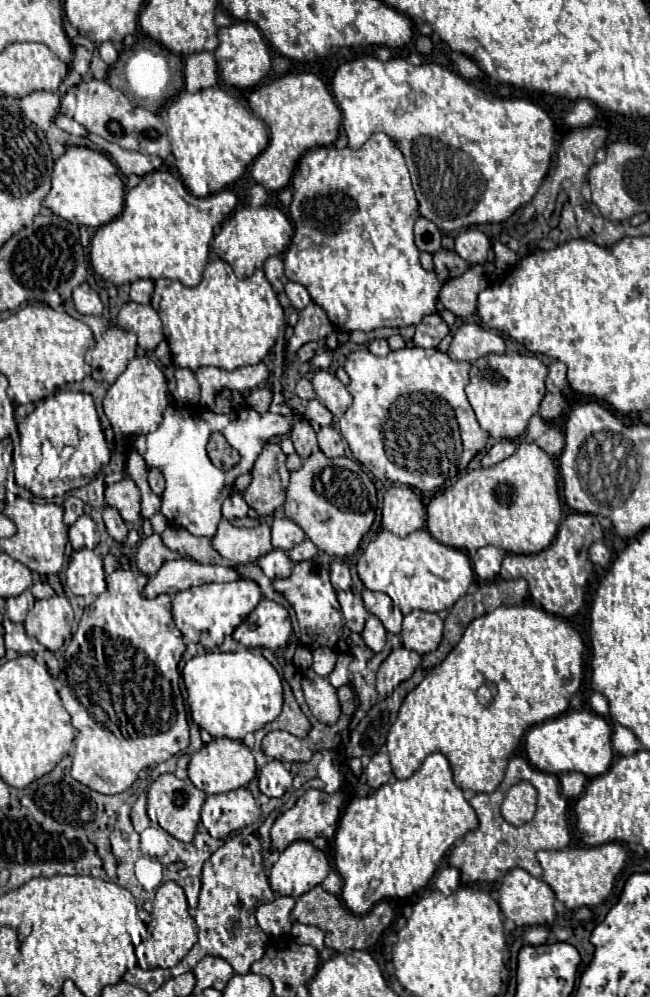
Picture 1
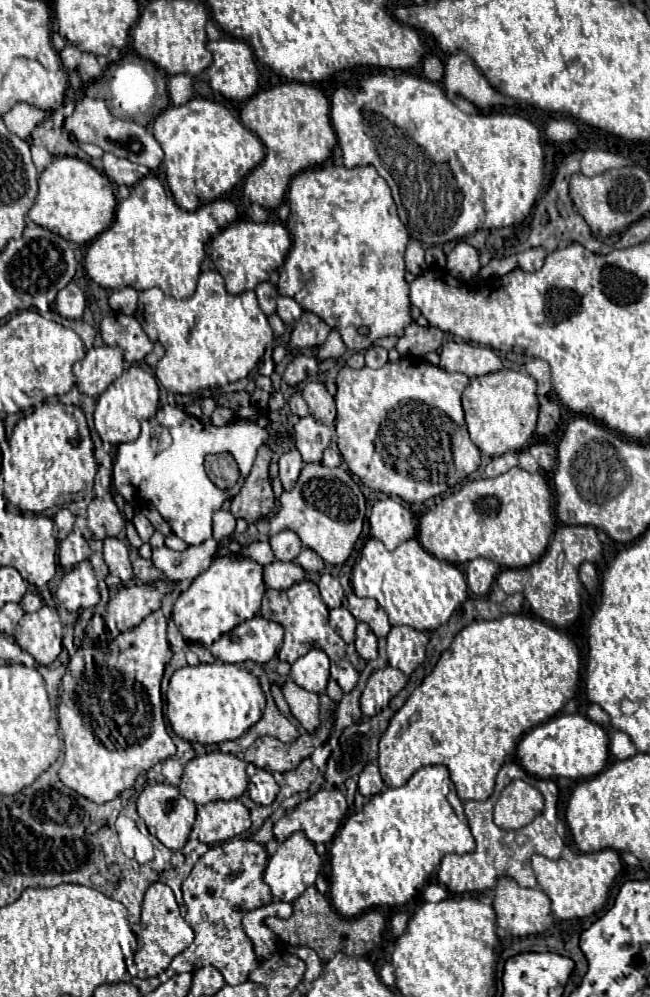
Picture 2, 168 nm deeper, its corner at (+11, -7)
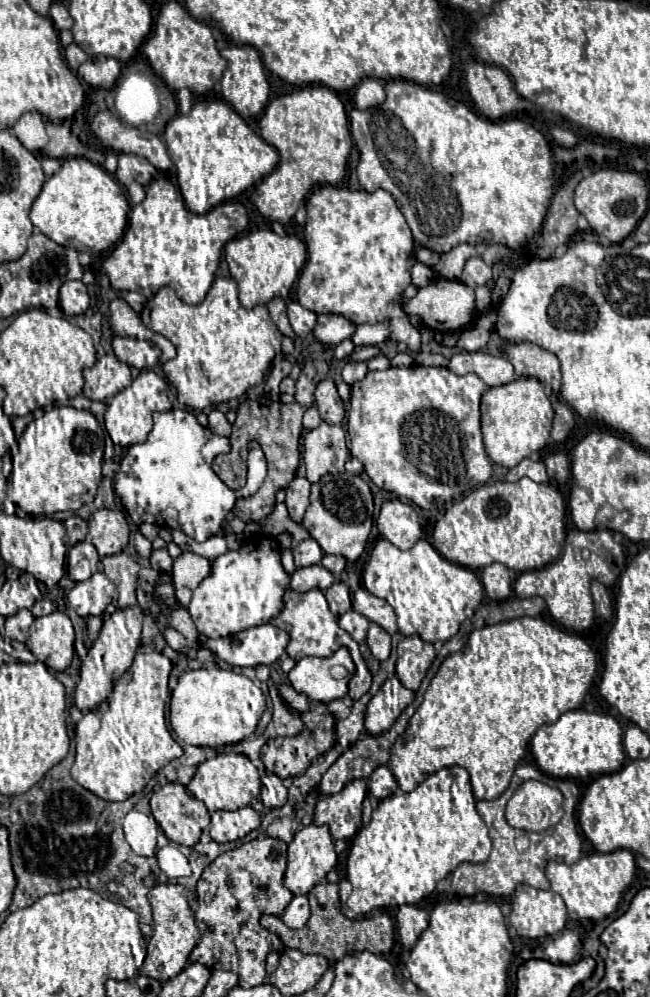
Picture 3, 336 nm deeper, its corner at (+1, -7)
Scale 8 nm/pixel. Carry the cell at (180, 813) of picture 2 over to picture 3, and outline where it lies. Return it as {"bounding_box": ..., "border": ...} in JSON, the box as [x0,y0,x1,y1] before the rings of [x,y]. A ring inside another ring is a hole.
{"bounding_box":[150,783,210,847],"border":[[[168,783],[158,789],[150,799],[150,809],[164,835],[186,847],[194,847],[202,829],[210,823],[204,803],[192,797],[180,783]]]}

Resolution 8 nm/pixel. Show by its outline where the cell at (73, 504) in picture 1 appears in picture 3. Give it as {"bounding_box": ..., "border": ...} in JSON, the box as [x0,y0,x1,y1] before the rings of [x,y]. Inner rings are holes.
{"bounding_box":[64,515,88,545],"border":[[[72,515],[70,519],[64,521],[66,533],[68,533],[68,545],[76,545],[78,541],[84,541],[88,537],[88,523],[76,515]]]}

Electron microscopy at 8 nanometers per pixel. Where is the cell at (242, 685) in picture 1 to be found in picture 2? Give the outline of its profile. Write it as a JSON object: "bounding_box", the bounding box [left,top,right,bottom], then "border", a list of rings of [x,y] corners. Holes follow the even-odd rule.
{"bounding_box":[166,663,264,743],"border":[[[200,663],[174,671],[166,691],[166,717],[172,731],[190,743],[222,743],[242,737],[264,713],[264,693],[258,679],[238,665]]]}

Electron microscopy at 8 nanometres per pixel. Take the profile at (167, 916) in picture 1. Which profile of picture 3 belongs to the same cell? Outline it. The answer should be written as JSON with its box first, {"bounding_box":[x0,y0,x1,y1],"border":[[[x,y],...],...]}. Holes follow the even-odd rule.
{"bounding_box":[144,883,200,981],"border":[[[174,883],[154,885],[150,889],[148,899],[150,899],[152,913],[154,913],[154,923],[152,923],[154,935],[148,943],[148,955],[144,959],[144,969],[148,977],[158,979],[158,981],[168,981],[186,967],[188,955],[200,939],[200,931],[194,923],[194,913],[188,907],[186,889],[182,885],[174,885]]]}

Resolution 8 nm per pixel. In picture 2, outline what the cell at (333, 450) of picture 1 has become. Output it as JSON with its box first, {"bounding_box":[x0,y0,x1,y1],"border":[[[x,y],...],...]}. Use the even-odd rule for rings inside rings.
{"bounding_box":[322,445,340,467],"border":[[[332,445],[332,447],[326,449],[322,463],[324,463],[326,467],[340,467],[340,451],[338,451],[336,445]]]}

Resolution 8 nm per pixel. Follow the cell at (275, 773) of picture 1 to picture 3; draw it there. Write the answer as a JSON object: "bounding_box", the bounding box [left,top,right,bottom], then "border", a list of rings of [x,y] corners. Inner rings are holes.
{"bounding_box":[262,773,286,807],"border":[[[266,773],[262,777],[262,803],[266,807],[282,807],[286,803],[286,787],[274,773]]]}

